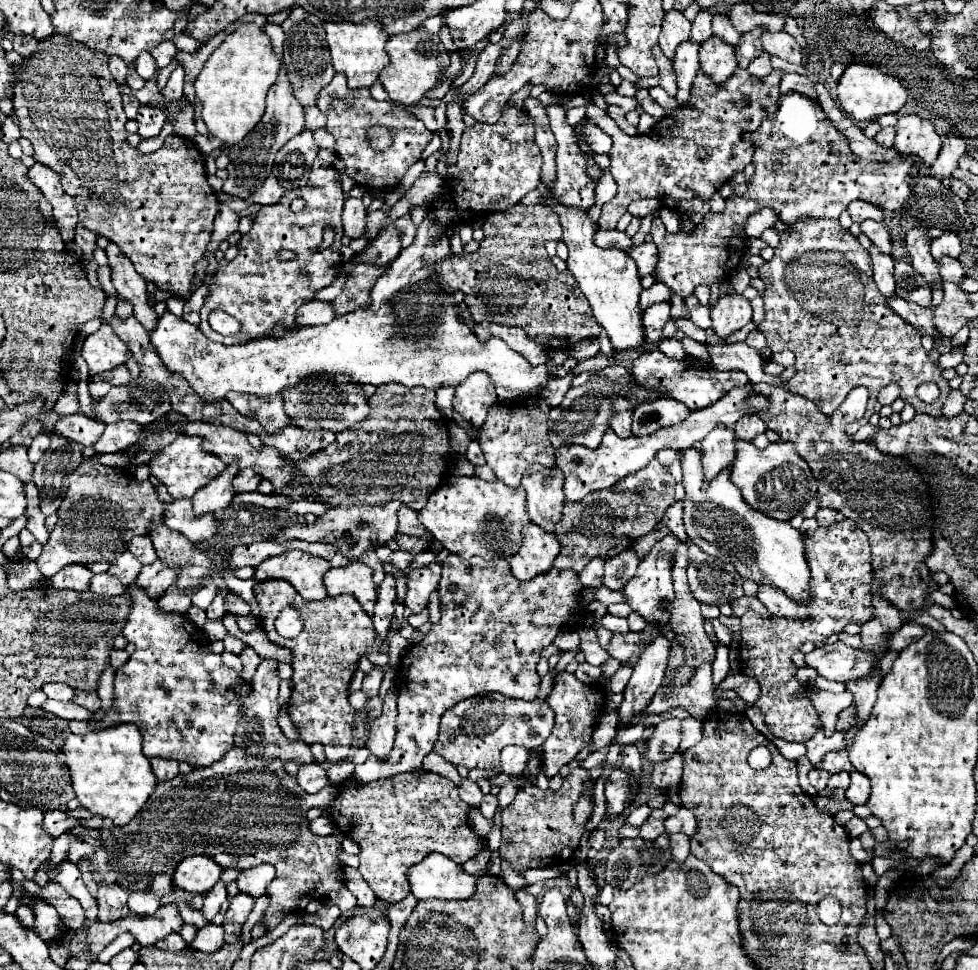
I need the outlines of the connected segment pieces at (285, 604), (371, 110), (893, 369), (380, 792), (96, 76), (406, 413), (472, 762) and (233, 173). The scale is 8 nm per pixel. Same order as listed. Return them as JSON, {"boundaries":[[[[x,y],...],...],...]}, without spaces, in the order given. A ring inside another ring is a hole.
{"boundaries":[[[[267,580],[267,582],[259,582],[253,586],[255,598],[259,602],[259,624],[265,630],[267,638],[283,648],[289,648],[293,654],[293,678],[291,678],[291,698],[289,698],[289,718],[291,722],[297,726],[299,730],[299,738],[305,744],[323,744],[325,752],[327,752],[327,760],[331,764],[335,762],[343,762],[343,760],[351,760],[353,756],[353,718],[355,718],[355,708],[349,704],[349,682],[357,670],[357,660],[361,654],[367,654],[375,642],[375,628],[373,628],[373,620],[365,614],[365,610],[359,606],[359,602],[355,602],[355,598],[351,598],[351,594],[341,594],[341,596],[327,596],[325,600],[317,600],[317,602],[305,602],[299,595],[299,592],[283,580]],[[285,608],[295,608],[301,614],[303,620],[303,630],[299,636],[287,640],[283,636],[277,634],[275,630],[275,620],[279,616],[281,610]]],[[[337,74],[327,90],[319,94],[317,108],[327,116],[327,130],[335,136],[335,152],[345,162],[345,174],[355,180],[356,184],[371,190],[393,190],[399,186],[401,178],[405,176],[407,168],[413,166],[429,140],[433,138],[433,132],[425,128],[421,120],[417,120],[413,114],[397,108],[389,102],[379,102],[371,98],[367,88],[351,90],[347,86],[347,78],[343,74]],[[371,126],[385,126],[393,132],[393,142],[387,150],[375,150],[371,148],[367,140],[367,128]]],[[[799,218],[793,226],[787,226],[787,230],[781,232],[781,242],[775,248],[773,258],[759,266],[759,278],[765,282],[763,302],[767,318],[757,328],[765,334],[771,352],[791,350],[797,358],[797,374],[789,380],[789,392],[809,398],[823,414],[831,416],[853,388],[865,386],[869,390],[867,412],[865,418],[849,424],[847,434],[851,436],[869,422],[879,390],[889,384],[897,384],[901,388],[899,398],[913,404],[915,412],[941,416],[941,406],[949,394],[941,368],[937,362],[927,358],[919,330],[887,306],[873,281],[867,250],[853,234],[849,234],[849,230],[841,228],[839,220]],[[799,254],[835,254],[835,258],[843,258],[843,262],[847,262],[847,314],[839,314],[835,322],[823,322],[823,318],[817,318],[811,310],[803,310],[803,306],[795,302],[795,290],[799,290],[799,282],[795,282],[795,278],[799,278],[799,274],[795,274],[795,270],[787,270],[787,274],[783,274],[783,262],[787,262],[787,258],[799,258]],[[923,382],[935,382],[939,386],[939,398],[933,404],[921,402],[915,394],[917,386]]],[[[415,770],[395,778],[381,778],[371,784],[347,780],[339,786],[339,794],[327,808],[327,814],[343,836],[349,836],[359,844],[359,872],[375,896],[395,904],[411,894],[407,870],[419,864],[427,854],[439,852],[457,864],[465,864],[483,850],[481,838],[469,826],[469,810],[471,806],[459,798],[457,786],[449,778]]],[[[63,34],[39,40],[37,50],[23,58],[15,74],[13,106],[19,118],[21,136],[31,142],[37,162],[61,174],[63,190],[75,198],[79,222],[115,242],[133,262],[135,270],[157,288],[175,296],[189,294],[195,262],[205,254],[213,232],[213,220],[219,212],[217,194],[207,184],[203,154],[191,140],[175,134],[169,134],[165,146],[147,156],[131,148],[125,140],[125,112],[119,86],[109,72],[109,56],[87,50],[87,46]]],[[[399,384],[377,386],[377,392],[369,398],[369,416],[353,430],[343,430],[327,450],[315,452],[295,462],[301,478],[313,486],[313,498],[305,496],[295,480],[293,490],[285,486],[273,494],[287,496],[289,502],[311,500],[329,506],[375,506],[391,500],[401,500],[407,508],[419,512],[429,494],[439,488],[443,476],[447,476],[451,446],[449,428],[443,422],[443,414],[435,404],[435,390],[407,388]]],[[[483,694],[479,698],[467,698],[455,704],[441,718],[439,738],[435,742],[435,752],[453,764],[463,764],[473,768],[497,768],[499,754],[507,744],[521,744],[527,748],[541,746],[551,734],[553,710],[545,700],[535,698],[531,702],[513,700],[503,694]]],[[[281,70],[279,80],[275,82],[275,86],[269,90],[267,96],[267,110],[261,118],[261,122],[251,130],[249,136],[245,136],[241,142],[233,144],[229,150],[229,178],[225,180],[223,192],[227,196],[235,196],[241,200],[247,200],[251,196],[251,192],[263,184],[263,180],[271,174],[273,168],[273,160],[275,154],[281,150],[281,146],[291,140],[295,134],[299,134],[301,130],[305,130],[305,120],[303,120],[303,108],[299,106],[299,102],[295,100],[295,96],[291,94],[291,84],[287,78],[287,72]]]]}

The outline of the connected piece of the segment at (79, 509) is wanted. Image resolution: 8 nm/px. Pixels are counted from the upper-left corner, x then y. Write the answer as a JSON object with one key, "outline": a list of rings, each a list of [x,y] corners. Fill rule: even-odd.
{"outline":[[[83,458],[79,470],[71,474],[67,496],[57,514],[57,526],[37,558],[37,566],[45,578],[51,578],[69,564],[83,564],[93,574],[107,572],[113,560],[127,550],[133,536],[149,536],[153,526],[163,522],[165,506],[157,500],[149,480],[139,482],[129,470],[109,468],[97,460]]]}

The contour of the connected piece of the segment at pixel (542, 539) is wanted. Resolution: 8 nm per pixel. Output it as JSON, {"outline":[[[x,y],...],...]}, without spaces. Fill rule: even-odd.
{"outline":[[[527,524],[519,552],[507,558],[511,564],[511,574],[523,582],[533,580],[539,574],[547,574],[553,568],[553,560],[557,558],[559,550],[561,546],[555,534],[539,530],[535,524]]]}

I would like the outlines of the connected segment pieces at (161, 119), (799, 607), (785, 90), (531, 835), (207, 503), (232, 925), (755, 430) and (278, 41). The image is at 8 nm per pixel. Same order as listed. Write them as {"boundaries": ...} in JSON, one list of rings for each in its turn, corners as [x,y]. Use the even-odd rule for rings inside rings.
{"boundaries":[[[[141,106],[139,108],[139,130],[137,134],[141,136],[141,140],[147,140],[147,138],[153,138],[157,136],[163,126],[165,126],[165,114],[153,106]]],[[[769,586],[759,588],[759,600],[765,604],[765,608],[779,618],[787,620],[807,620],[809,612],[803,604],[791,602],[787,596],[779,594],[779,590],[769,590]]],[[[783,74],[783,82],[781,82],[781,94],[789,94],[789,92],[803,94],[803,96],[811,98],[813,102],[817,102],[815,84],[813,84],[813,82],[811,82],[807,76],[799,76],[799,74]]],[[[585,768],[571,770],[563,778],[563,786],[557,792],[539,790],[535,784],[519,788],[513,804],[507,806],[501,814],[501,860],[507,860],[515,872],[523,872],[527,868],[547,868],[553,864],[567,864],[579,848],[581,836],[585,834],[585,826],[577,826],[571,814],[573,804],[579,800],[579,794],[583,794],[583,790],[593,790],[587,780]]],[[[231,464],[223,470],[223,474],[219,474],[219,478],[203,486],[203,490],[199,490],[199,494],[195,494],[193,498],[195,514],[217,512],[221,508],[227,508],[235,496],[235,490],[231,486],[235,474],[239,474],[239,466]]],[[[237,894],[229,900],[229,910],[227,910],[225,924],[223,924],[227,944],[237,942],[237,938],[241,936],[241,926],[251,914],[253,904],[255,904],[255,898],[247,898],[247,894]]],[[[745,414],[739,422],[735,422],[735,426],[733,426],[733,430],[735,430],[735,436],[739,438],[739,440],[747,440],[747,442],[751,442],[755,436],[759,436],[759,434],[763,434],[765,432],[765,422],[763,420],[759,420],[759,416],[755,416],[755,414]]],[[[265,24],[265,28],[263,28],[265,32],[267,32],[267,36],[271,38],[271,42],[273,42],[273,46],[275,46],[275,52],[281,56],[283,54],[283,28],[279,26],[279,24]]]]}

